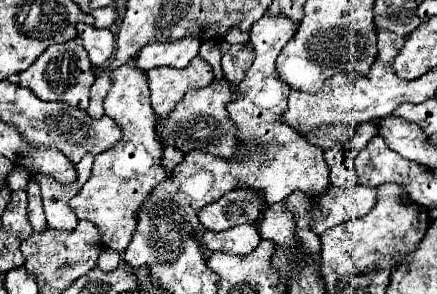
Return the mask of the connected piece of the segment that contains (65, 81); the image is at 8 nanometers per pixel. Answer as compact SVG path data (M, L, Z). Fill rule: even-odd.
M73 39L61 45L53 45L41 53L41 57L23 73L19 73L19 85L31 89L41 101L63 101L79 109L89 105L89 89L95 77L91 71L91 61L81 41Z

